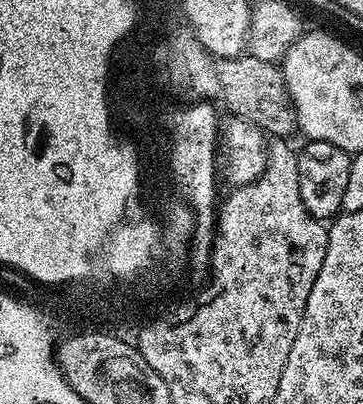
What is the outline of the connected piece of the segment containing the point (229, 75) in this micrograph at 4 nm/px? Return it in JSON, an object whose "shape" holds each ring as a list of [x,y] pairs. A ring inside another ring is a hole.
{"shape":[[[249,52],[243,53],[241,56],[236,58],[228,58],[218,63],[218,88],[222,90],[221,101],[223,103],[226,102],[226,106],[230,109],[229,113],[233,115],[235,118],[243,118],[244,120],[248,120],[254,126],[261,126],[263,128],[269,128],[269,126],[274,126],[274,135],[273,137],[278,140],[286,140],[291,136],[290,133],[295,133],[296,123],[294,120],[294,103],[290,100],[290,93],[286,91],[286,81],[284,80],[284,76],[282,75],[281,69],[273,62],[265,62],[264,60],[256,60],[253,58]]]}

